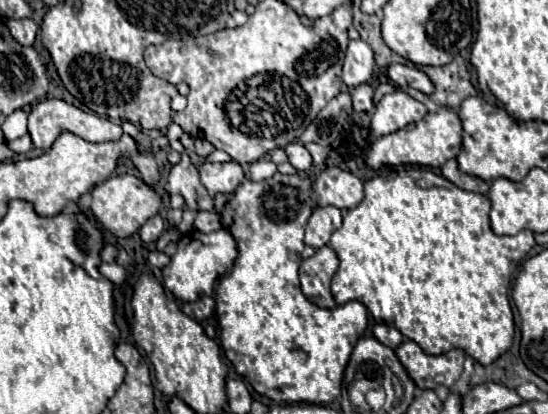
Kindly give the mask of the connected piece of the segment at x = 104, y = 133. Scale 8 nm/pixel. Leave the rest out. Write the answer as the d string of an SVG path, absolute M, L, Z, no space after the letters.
M43 99L41 103L37 103L31 113L29 113L29 135L33 139L33 147L35 149L43 149L47 151L55 139L61 135L61 133L73 133L89 143L105 143L105 141L119 141L121 135L123 135L123 129L121 125L115 125L111 123L109 119L105 117L99 117L99 115L93 115L93 113L85 113L81 109L77 109L75 105L69 105L61 99Z

